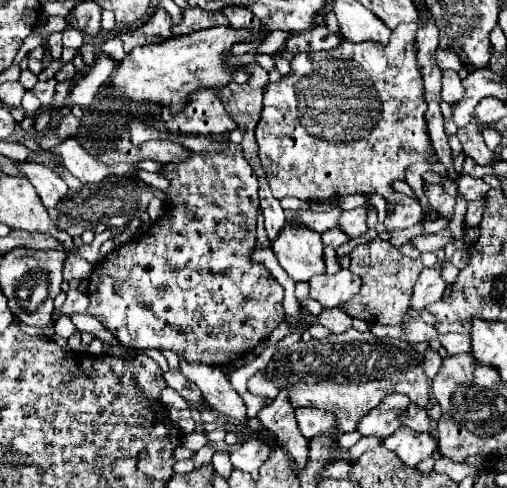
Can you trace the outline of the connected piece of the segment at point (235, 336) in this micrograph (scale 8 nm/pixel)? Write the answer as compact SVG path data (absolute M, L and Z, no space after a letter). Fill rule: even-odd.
M231 145L231 149L227 153L195 153L191 155L187 161L183 163L167 163L161 169L163 175L167 175L171 179L169 189L163 191L163 195L169 201L169 207L165 209L163 217L157 219L145 233L129 239L127 243L115 247L109 255L107 261L99 263L95 267L95 271L89 277L87 283L87 297L89 297L89 307L87 313L97 317L121 343L131 345L135 349L157 349L157 351L173 351L181 357L185 357L189 363L203 363L203 365L231 365L233 361L237 361L243 353L253 351L259 343L263 343L271 331L275 327L279 327L285 319L285 311L283 311L283 287L277 283L277 279L269 273L269 269L257 261L251 259L253 249L255 249L255 217L257 217L257 207L259 207L259 197L257 197L257 189L259 183L255 181L255 173L251 169L251 165L243 159L241 147L239 145Z

